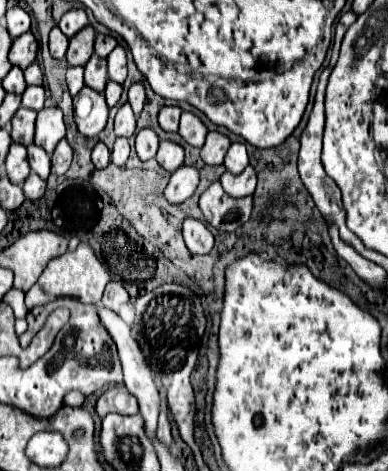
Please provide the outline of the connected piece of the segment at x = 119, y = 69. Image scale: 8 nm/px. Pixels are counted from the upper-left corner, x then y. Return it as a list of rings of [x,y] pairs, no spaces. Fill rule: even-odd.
[[[117,46],[109,56],[109,78],[123,84],[127,78],[127,50],[123,46]]]

